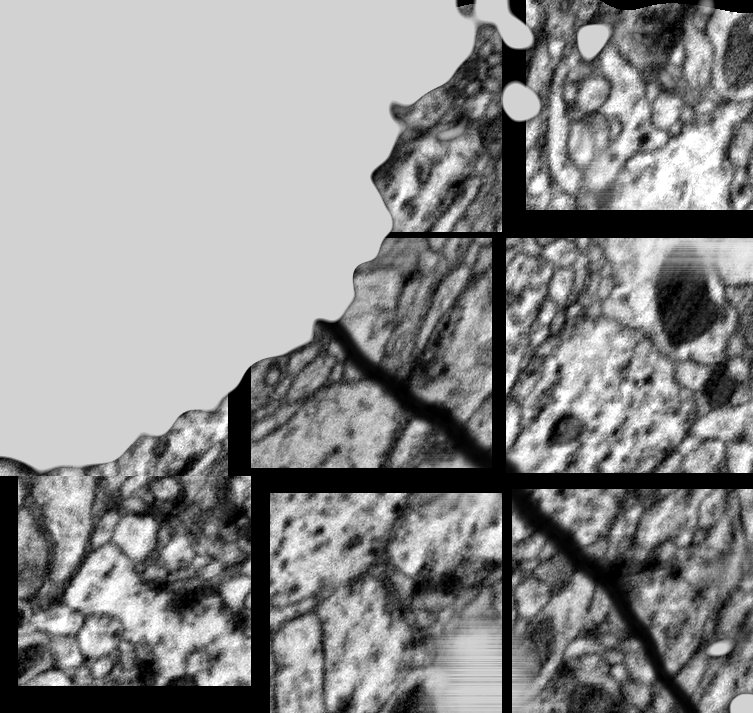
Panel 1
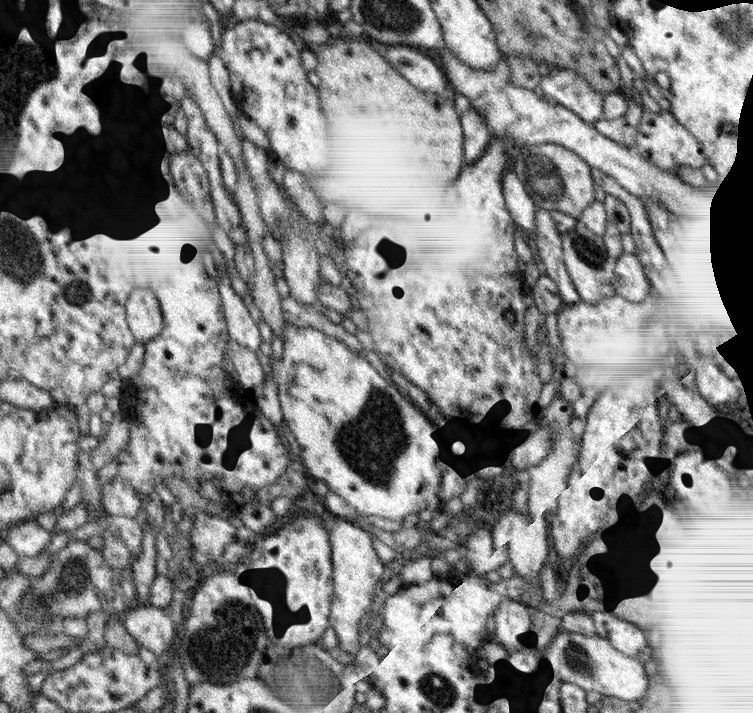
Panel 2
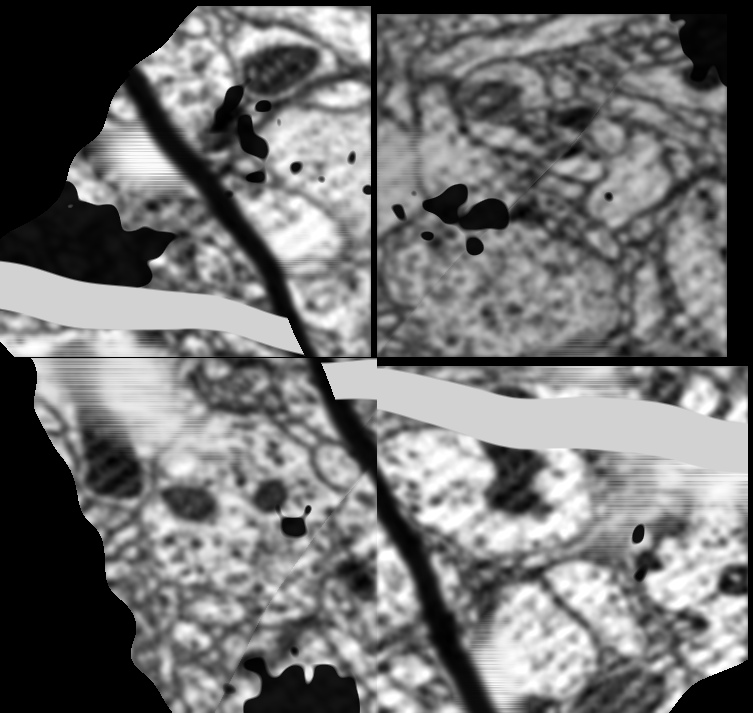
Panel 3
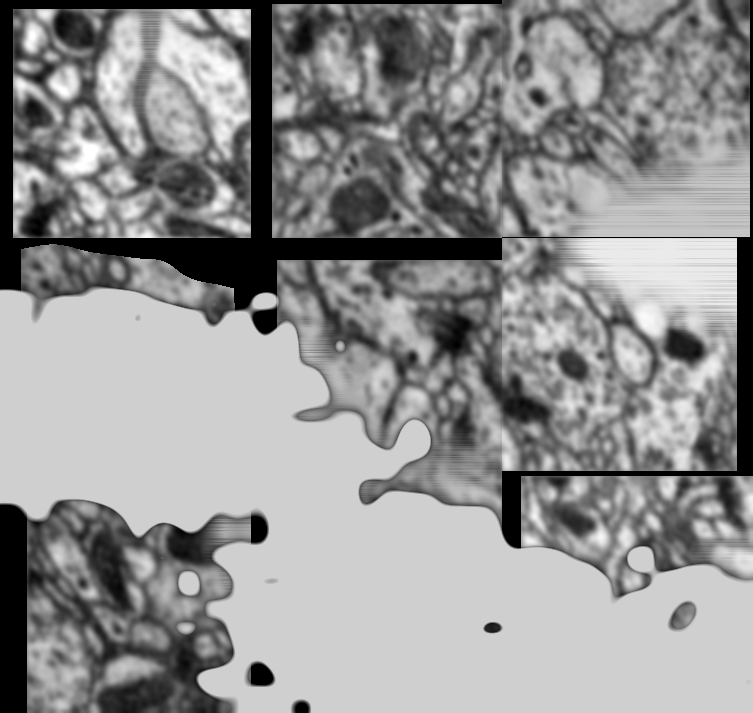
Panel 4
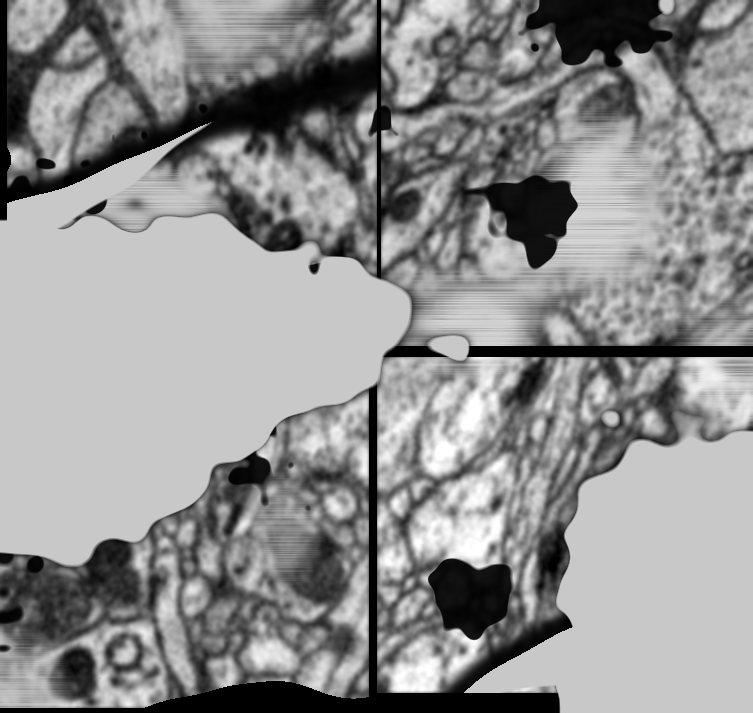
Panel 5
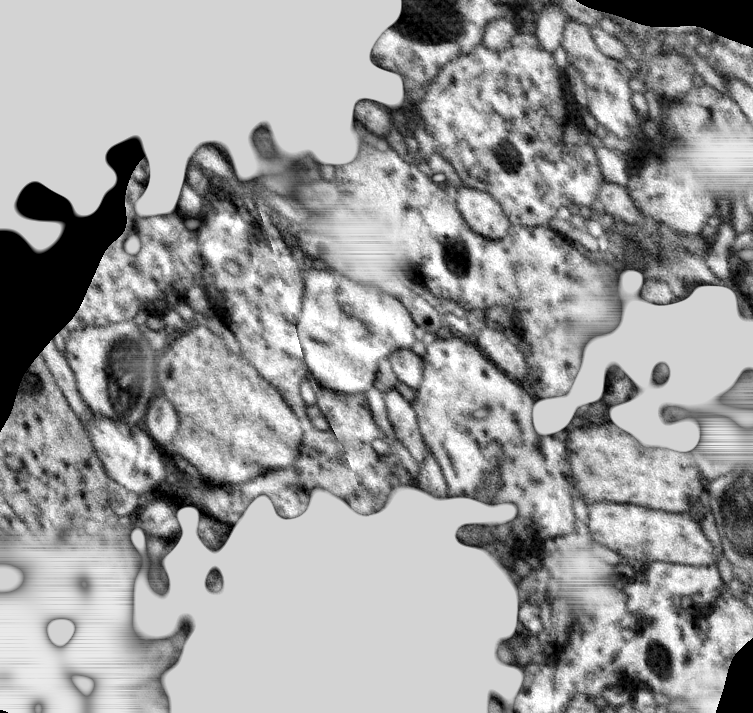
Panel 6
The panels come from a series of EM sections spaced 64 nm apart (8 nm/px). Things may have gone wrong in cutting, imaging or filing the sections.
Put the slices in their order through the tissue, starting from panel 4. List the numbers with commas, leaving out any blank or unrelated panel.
4, 6, 1, 5, 3, 2

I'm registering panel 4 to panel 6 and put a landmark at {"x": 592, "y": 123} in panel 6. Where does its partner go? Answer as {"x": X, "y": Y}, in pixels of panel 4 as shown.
{"x": 513, "y": 430}

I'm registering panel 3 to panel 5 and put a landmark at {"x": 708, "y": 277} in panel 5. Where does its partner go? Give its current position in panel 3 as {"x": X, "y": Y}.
{"x": 489, "y": 328}

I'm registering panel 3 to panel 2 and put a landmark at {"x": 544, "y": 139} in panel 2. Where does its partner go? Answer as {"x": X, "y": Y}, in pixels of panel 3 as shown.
{"x": 468, "y": 72}

